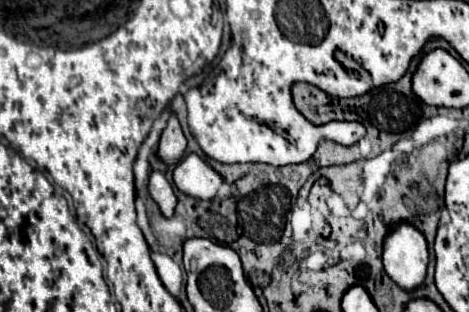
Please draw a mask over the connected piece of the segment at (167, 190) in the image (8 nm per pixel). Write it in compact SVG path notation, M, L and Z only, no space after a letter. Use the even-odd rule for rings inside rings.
M153 172L149 178L149 194L159 204L163 216L173 216L173 210L177 206L177 198L173 194L173 186L167 182L167 178L161 172Z

